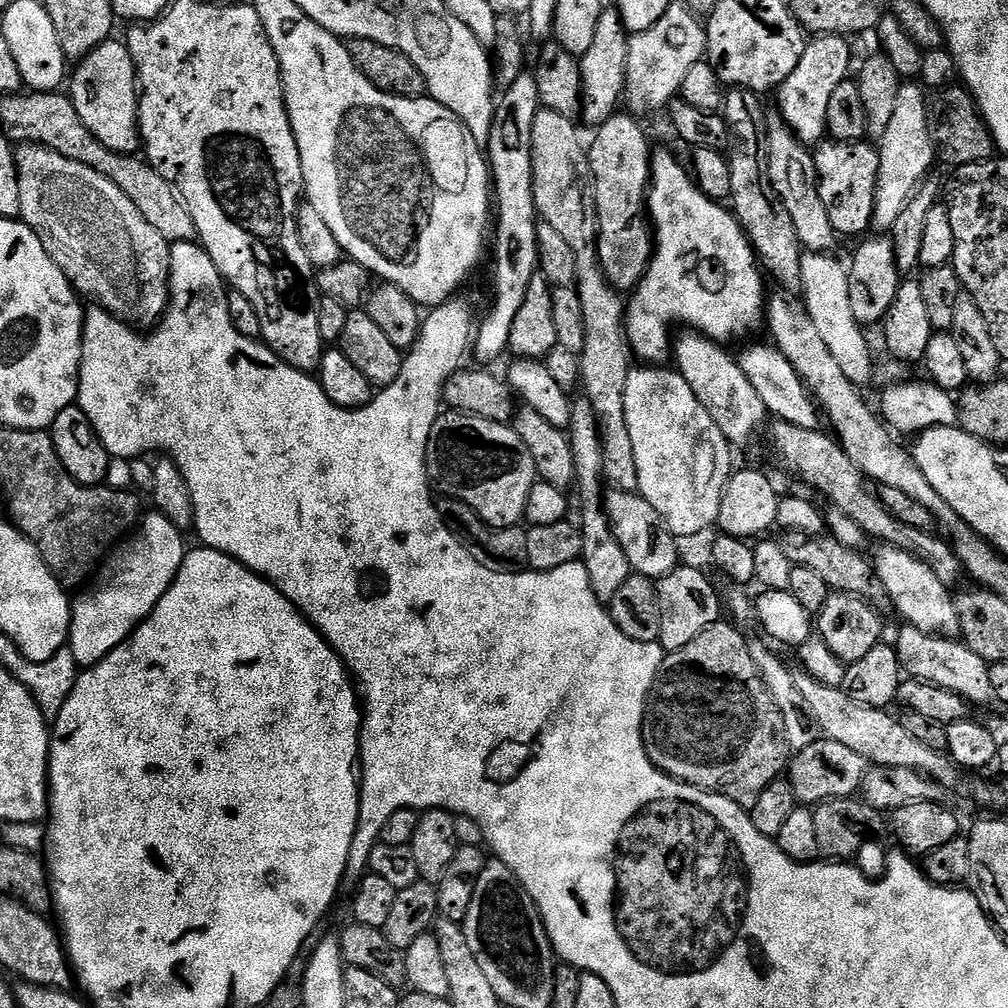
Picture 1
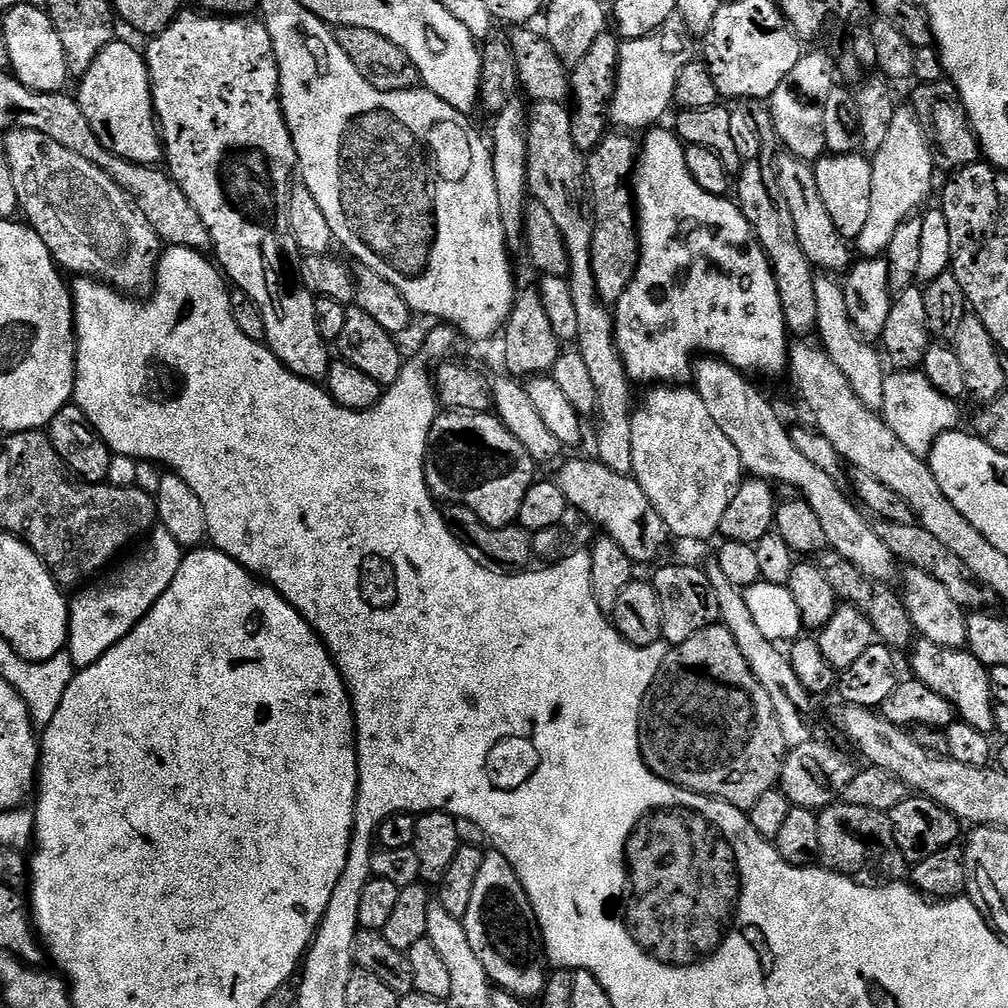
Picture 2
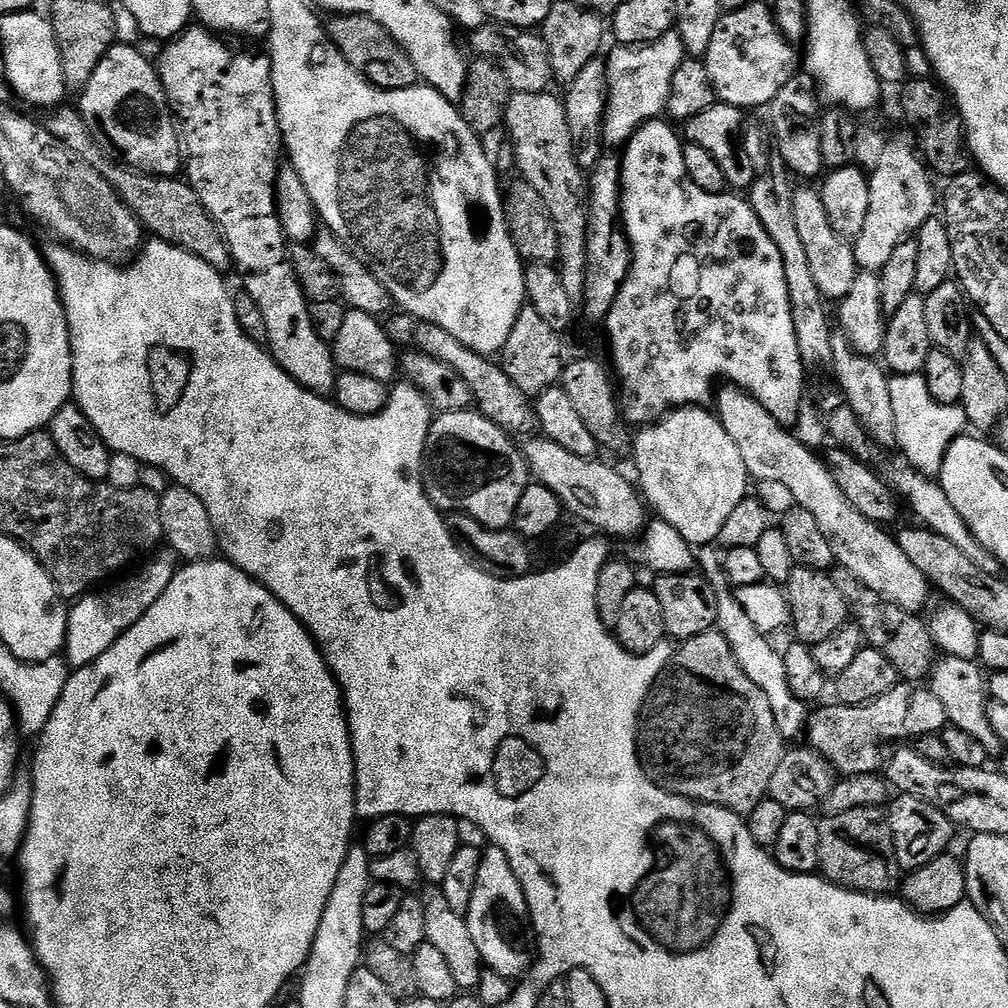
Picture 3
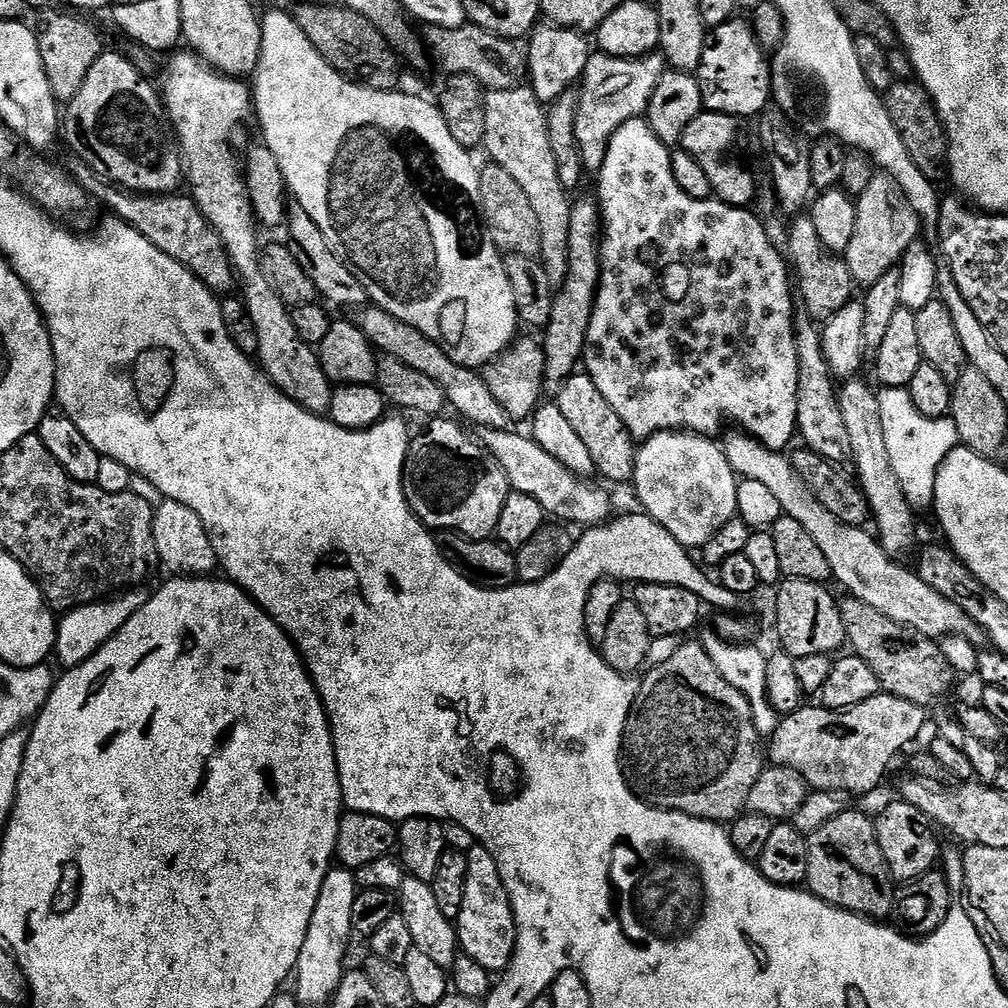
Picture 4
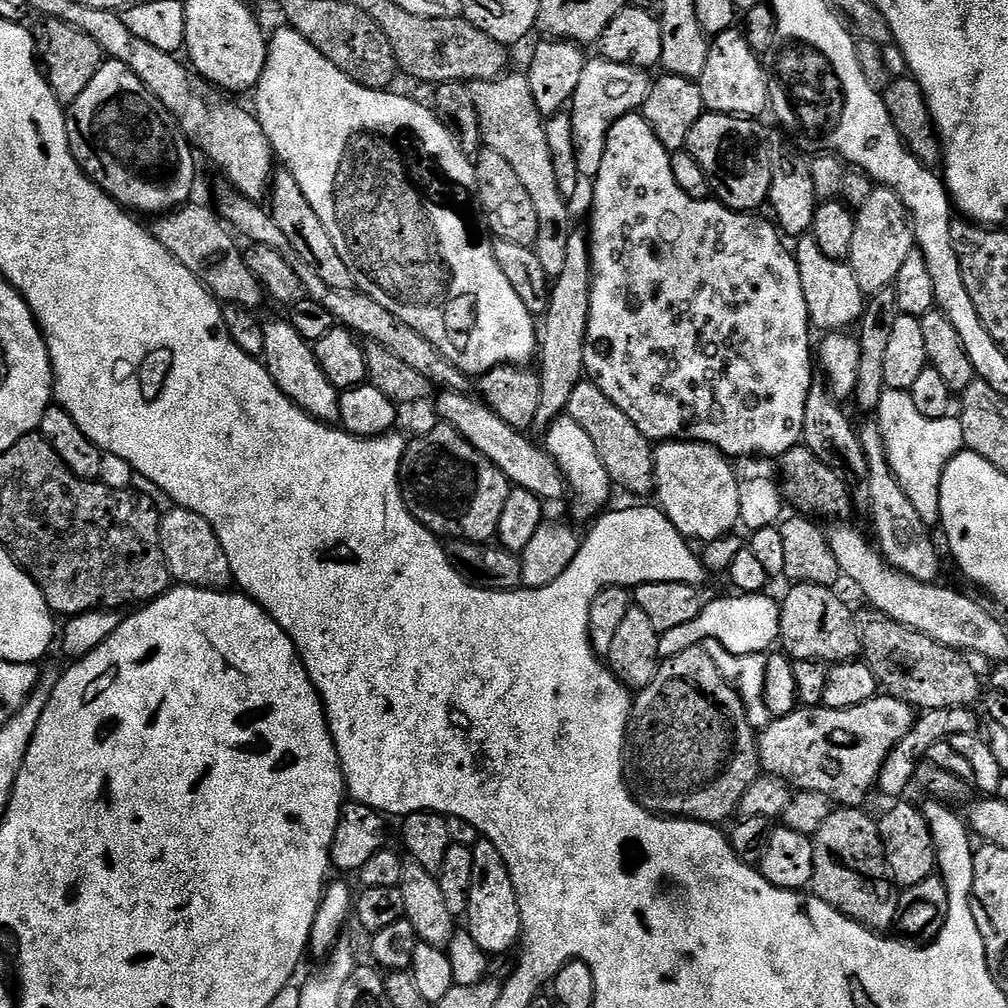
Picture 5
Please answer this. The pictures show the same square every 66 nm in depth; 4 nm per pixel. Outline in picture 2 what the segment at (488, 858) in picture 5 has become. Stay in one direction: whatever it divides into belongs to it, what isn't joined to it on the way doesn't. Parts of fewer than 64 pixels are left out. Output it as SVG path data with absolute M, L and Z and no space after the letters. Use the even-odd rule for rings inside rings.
M495 850L484 852L482 870L478 870L478 879L474 881L474 895L470 898L470 910L466 910L463 922L466 938L470 938L470 946L474 949L474 954L478 954L482 967L486 969L486 974L496 988L504 988L507 992L513 992L525 1002L531 1001L531 996L536 998L543 993L546 983L546 971L544 972L546 957L543 951L532 952L532 947L535 944L537 947L541 939L540 926L530 906L530 898L522 882L518 882L518 874L514 874L510 862L506 862L506 858L500 852Z

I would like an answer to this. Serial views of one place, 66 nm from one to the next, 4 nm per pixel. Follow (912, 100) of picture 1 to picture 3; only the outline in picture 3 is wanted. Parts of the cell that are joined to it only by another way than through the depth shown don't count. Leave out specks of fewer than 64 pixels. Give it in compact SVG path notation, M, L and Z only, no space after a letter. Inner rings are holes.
M907 135L889 139L886 146L886 154L882 154L882 162L872 171L868 177L870 186L870 211L866 213L866 223L862 226L862 234L852 244L857 269L879 273L886 261L892 257L894 249L902 246L902 242L913 239L916 233L927 220L933 219L938 208L938 188L932 185L933 177L926 167L923 159L918 155L918 148Z

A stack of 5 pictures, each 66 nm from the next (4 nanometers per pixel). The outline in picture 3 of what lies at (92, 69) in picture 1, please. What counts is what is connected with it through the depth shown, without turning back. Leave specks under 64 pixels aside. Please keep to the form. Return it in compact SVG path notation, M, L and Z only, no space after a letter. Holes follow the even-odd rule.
M123 42L113 44L112 49L102 58L102 62L98 62L98 70L90 74L90 82L86 82L79 96L80 117L86 122L94 142L102 146L107 156L111 156L133 172L145 172L148 176L176 178L181 175L182 136L174 123L168 95L164 93L164 83L160 80L157 65L153 61L151 64L138 49Z

